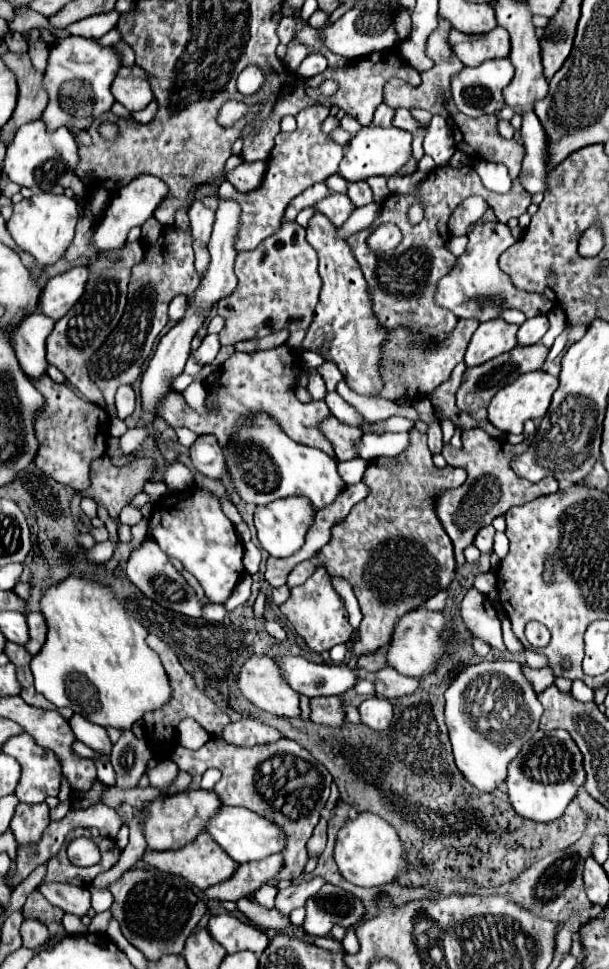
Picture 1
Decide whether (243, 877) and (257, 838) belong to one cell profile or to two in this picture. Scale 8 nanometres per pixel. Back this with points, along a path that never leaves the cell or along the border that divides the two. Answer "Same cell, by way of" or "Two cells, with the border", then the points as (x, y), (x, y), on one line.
Two cells, with the border (238, 864), (253, 862), (254, 860), (265, 859), (265, 857), (269, 857), (269, 855), (281, 853)

